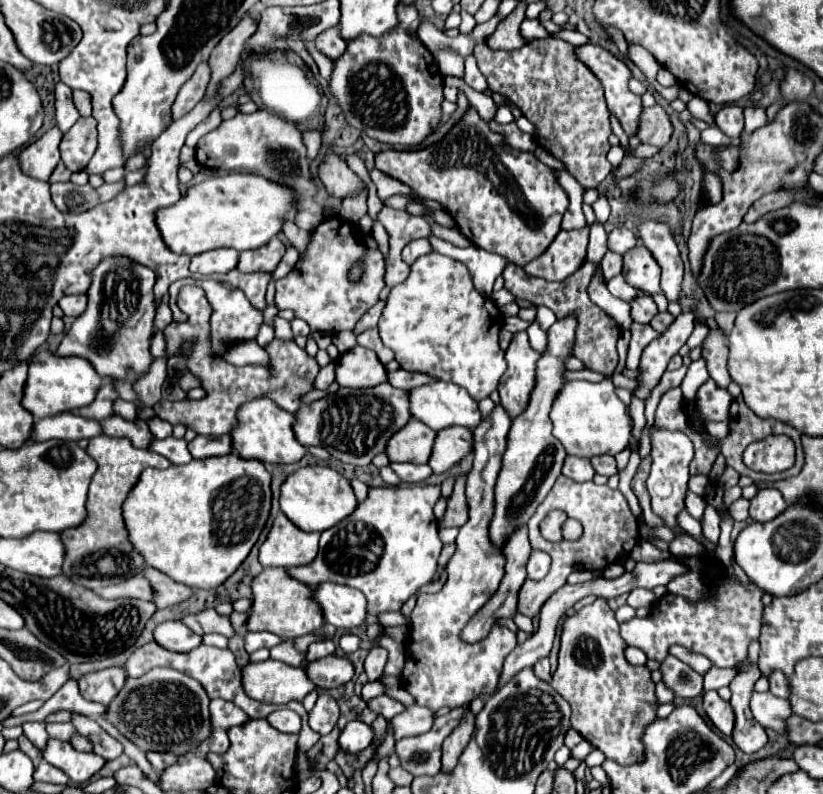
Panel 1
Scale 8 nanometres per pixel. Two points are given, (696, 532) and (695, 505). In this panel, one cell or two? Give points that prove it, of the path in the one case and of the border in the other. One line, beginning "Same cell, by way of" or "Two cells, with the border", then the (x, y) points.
Two cells, with the border (686, 510), (686, 513), (691, 514), (691, 516), (693, 516), (695, 520), (700, 521)

